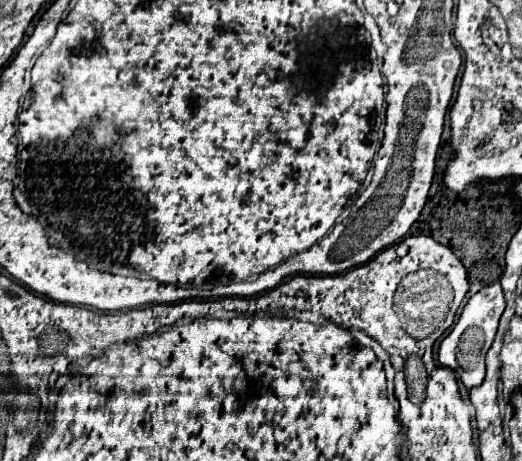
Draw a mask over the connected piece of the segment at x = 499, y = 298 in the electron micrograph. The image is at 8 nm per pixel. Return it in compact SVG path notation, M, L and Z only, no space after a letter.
M493 283L493 285L483 287L465 303L465 307L461 309L459 319L451 327L449 335L441 341L437 361L441 365L447 365L449 369L453 369L467 389L481 385L481 381L485 377L485 353L487 353L487 347L491 347L491 343L495 339L497 323L499 323L503 309L505 309L505 299L503 299L501 285Z

